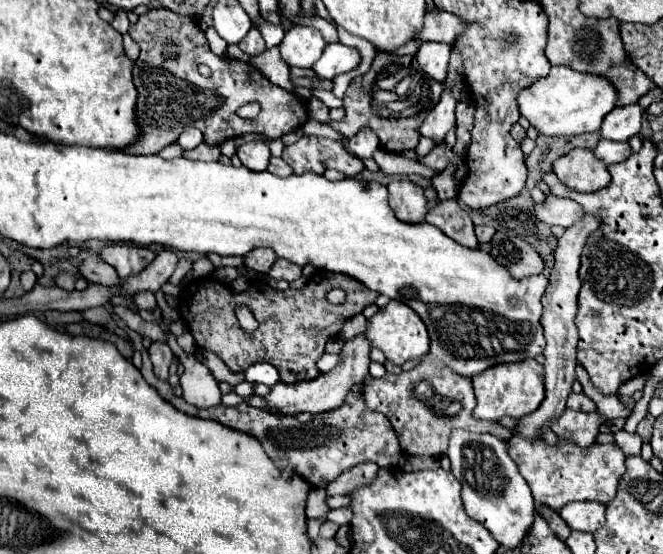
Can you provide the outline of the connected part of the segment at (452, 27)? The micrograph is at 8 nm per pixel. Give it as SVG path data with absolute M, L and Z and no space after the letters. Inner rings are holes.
M429 10L425 14L423 30L419 32L419 40L425 42L445 42L445 44L455 44L455 40L465 32L467 22L463 18L455 18L455 14L443 12L443 10Z

